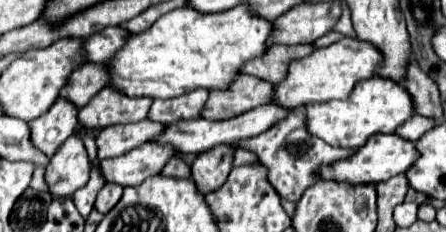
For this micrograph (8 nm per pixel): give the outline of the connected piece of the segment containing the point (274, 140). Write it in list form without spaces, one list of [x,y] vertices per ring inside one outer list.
[[[297,107],[269,131],[261,133],[253,139],[235,143],[235,145],[241,145],[241,147],[253,151],[259,157],[259,161],[269,169],[269,181],[275,187],[275,191],[279,193],[279,197],[285,201],[291,201],[291,203],[297,203],[307,187],[321,181],[321,177],[319,177],[321,167],[349,159],[357,151],[357,149],[331,147],[329,143],[323,143],[323,139],[315,139],[315,135],[311,135],[307,131],[307,115],[303,115],[303,111],[305,111],[305,107]]]

